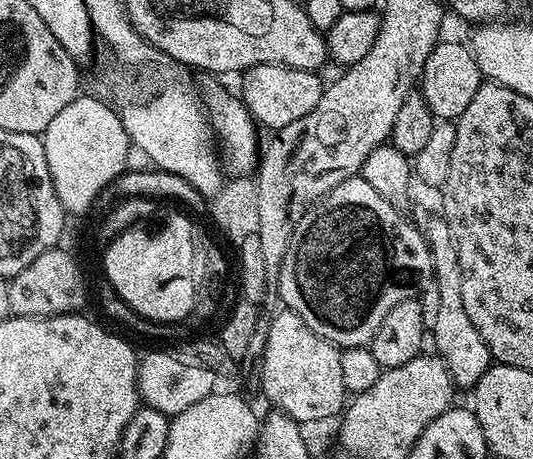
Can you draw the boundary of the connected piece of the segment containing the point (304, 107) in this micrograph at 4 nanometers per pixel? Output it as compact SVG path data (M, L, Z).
M262 64L253 66L242 73L243 92L241 99L251 111L256 125L263 124L270 130L278 130L289 126L289 122L297 122L297 118L305 118L317 102L321 102L324 81L318 80L315 72L306 72L303 68L286 68L280 64Z

